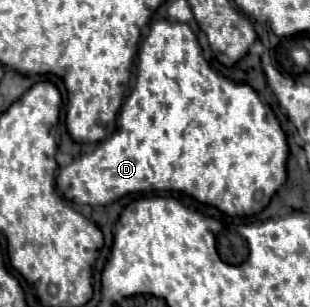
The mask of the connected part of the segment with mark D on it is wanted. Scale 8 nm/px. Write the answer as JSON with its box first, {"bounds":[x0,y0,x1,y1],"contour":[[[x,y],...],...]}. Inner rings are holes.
{"bounds":[58,19,288,217],"contour":[[[160,19],[156,23],[150,25],[150,33],[144,37],[142,45],[140,45],[140,53],[138,53],[138,81],[134,91],[130,93],[130,97],[124,101],[118,123],[116,123],[116,131],[106,139],[100,141],[96,145],[96,149],[92,153],[86,153],[78,159],[74,159],[70,165],[62,167],[58,173],[58,189],[62,191],[62,195],[66,199],[74,199],[80,205],[106,205],[112,203],[116,199],[120,199],[122,195],[128,193],[146,193],[146,191],[182,191],[188,193],[190,197],[194,197],[200,203],[206,205],[214,205],[218,207],[222,213],[226,215],[236,215],[236,217],[248,217],[254,213],[260,213],[272,199],[272,195],[284,185],[286,181],[286,161],[288,161],[288,141],[286,141],[286,133],[280,127],[280,121],[276,117],[276,113],[272,111],[272,107],[264,105],[258,97],[258,93],[244,83],[234,83],[230,79],[226,79],[224,75],[220,75],[202,55],[202,47],[198,43],[196,33],[190,29],[188,23],[178,23],[178,21],[168,21],[168,19]]]}

